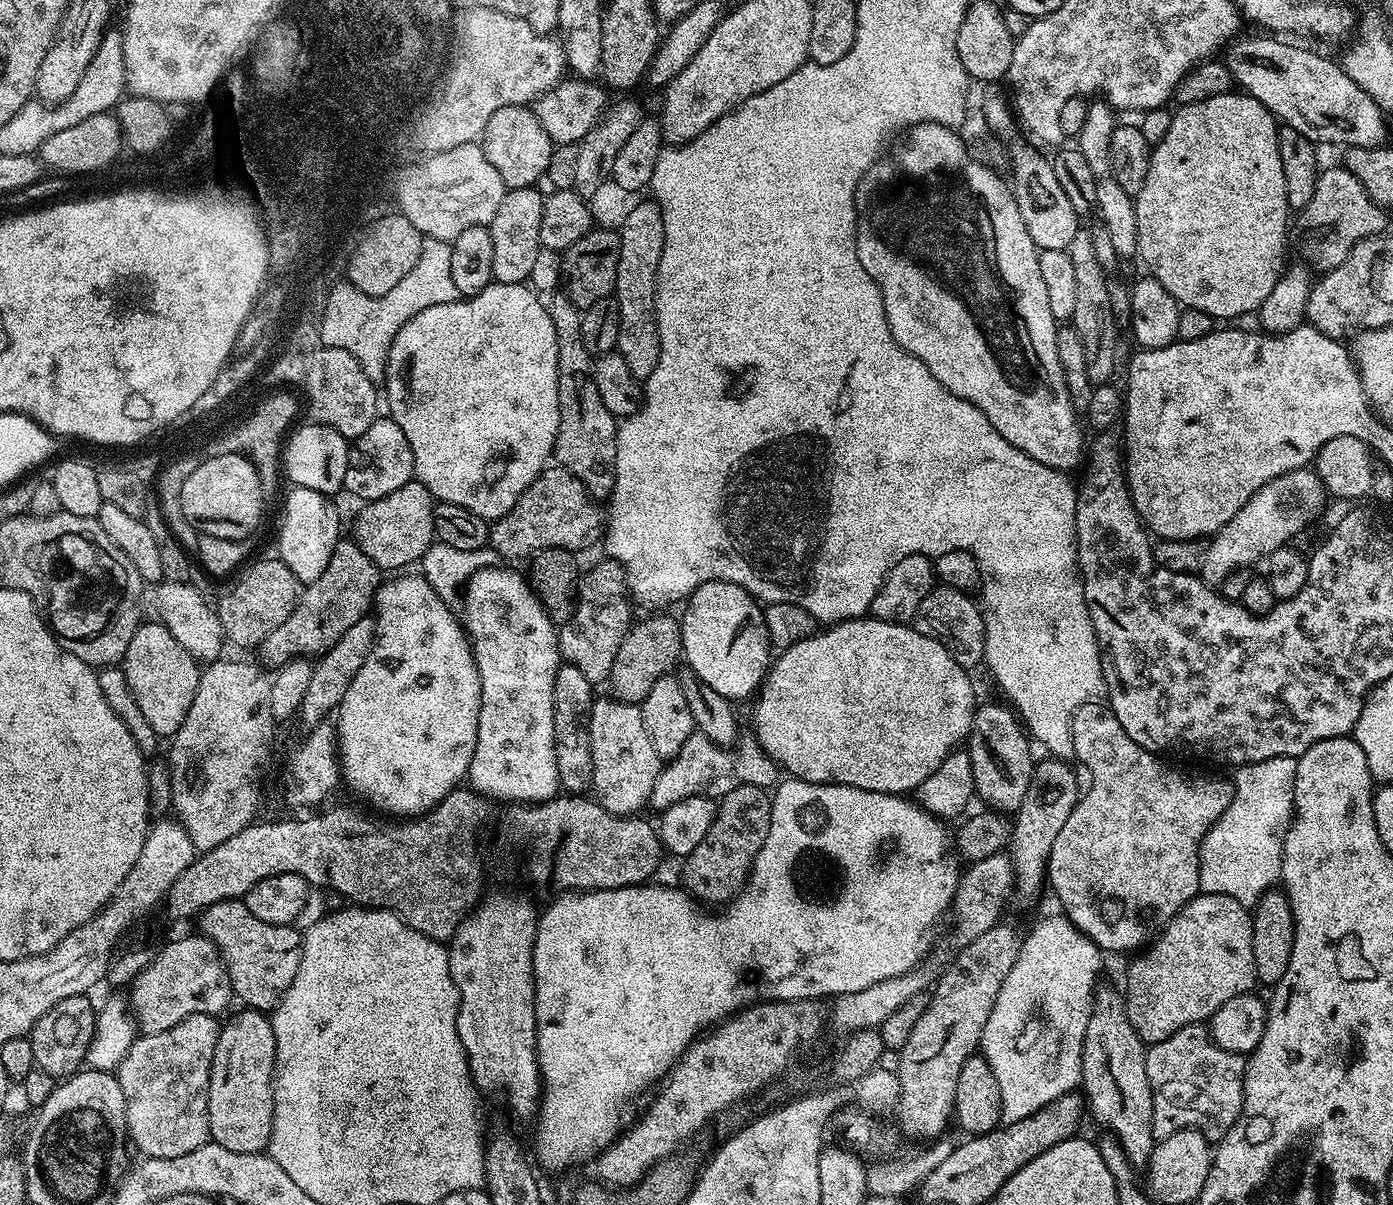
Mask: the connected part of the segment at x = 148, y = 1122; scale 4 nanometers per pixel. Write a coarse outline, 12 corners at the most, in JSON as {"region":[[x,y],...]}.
{"region":[[221,1021],[135,1039],[114,1075],[145,1157],[209,1143]]}

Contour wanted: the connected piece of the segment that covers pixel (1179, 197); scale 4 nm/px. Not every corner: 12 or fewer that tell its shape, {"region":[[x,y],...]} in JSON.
{"region":[[1175,109],[1134,198],[1184,308],[1254,314],[1286,267],[1278,121]]}

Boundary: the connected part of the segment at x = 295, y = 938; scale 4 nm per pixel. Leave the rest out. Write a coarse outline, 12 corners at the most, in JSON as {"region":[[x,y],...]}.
{"region":[[214,902],[199,931],[216,943],[233,997],[271,1013],[298,973],[304,940]]}

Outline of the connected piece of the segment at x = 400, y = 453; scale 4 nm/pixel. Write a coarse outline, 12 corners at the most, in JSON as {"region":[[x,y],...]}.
{"region":[[378,418],[351,445],[343,491],[386,498],[414,479],[410,442]]}

